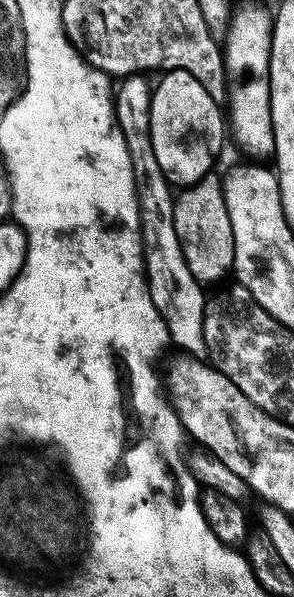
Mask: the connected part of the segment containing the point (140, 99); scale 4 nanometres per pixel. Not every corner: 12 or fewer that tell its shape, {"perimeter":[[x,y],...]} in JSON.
{"perimeter":[[123,78],[116,126],[134,167],[150,299],[177,350],[203,358],[206,293],[150,143],[153,86]]}

